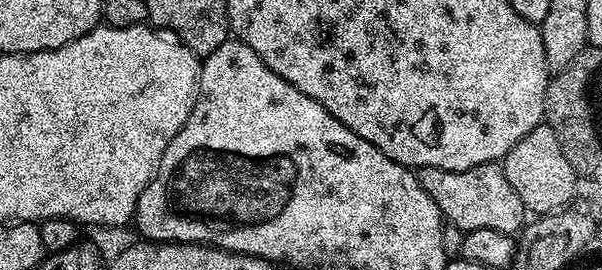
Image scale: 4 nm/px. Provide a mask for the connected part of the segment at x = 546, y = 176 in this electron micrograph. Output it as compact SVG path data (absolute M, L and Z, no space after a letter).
M548 125L531 129L531 133L523 137L523 141L519 141L505 154L503 166L507 181L511 181L511 189L519 193L519 201L523 201L526 212L543 216L568 208L572 204L569 202L577 191L579 178L572 171L570 162L559 147L555 133Z

